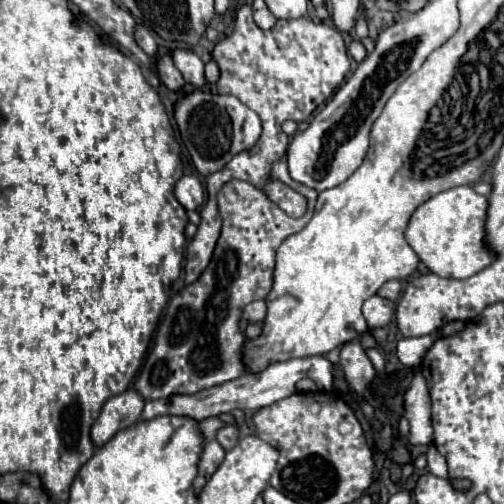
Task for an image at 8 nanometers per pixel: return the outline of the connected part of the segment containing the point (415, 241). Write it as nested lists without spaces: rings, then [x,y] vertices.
[[[471,186],[445,190],[413,212],[405,230],[405,240],[433,274],[443,278],[469,278],[493,262],[493,254],[483,244],[485,212],[487,198],[477,194]]]

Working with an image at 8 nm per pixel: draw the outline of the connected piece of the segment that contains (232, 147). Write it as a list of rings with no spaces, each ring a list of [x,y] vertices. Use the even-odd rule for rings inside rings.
[[[195,90],[177,102],[175,120],[195,168],[203,176],[221,170],[225,162],[229,162],[235,154],[249,150],[261,136],[261,120],[253,110],[241,104],[235,96],[221,96],[203,90]]]

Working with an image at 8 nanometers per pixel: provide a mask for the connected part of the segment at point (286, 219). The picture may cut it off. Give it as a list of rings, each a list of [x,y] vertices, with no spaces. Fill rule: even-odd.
[[[277,160],[271,166],[269,176],[303,194],[307,198],[307,212],[301,218],[291,218],[271,202],[263,190],[243,180],[231,180],[221,188],[217,194],[219,214],[223,218],[221,238],[217,240],[213,258],[201,278],[169,300],[153,348],[133,384],[145,400],[159,400],[173,394],[197,394],[203,388],[219,386],[245,374],[241,362],[241,346],[245,340],[239,328],[241,310],[245,304],[263,300],[269,294],[273,284],[275,252],[287,236],[299,232],[309,222],[317,198],[315,190],[289,178],[285,160]]]

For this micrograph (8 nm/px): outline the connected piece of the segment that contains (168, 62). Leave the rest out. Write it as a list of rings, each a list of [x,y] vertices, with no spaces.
[[[161,56],[161,58],[157,60],[157,72],[159,72],[159,80],[161,80],[169,90],[173,90],[173,92],[183,90],[185,80],[183,80],[181,72],[175,68],[171,56]]]

